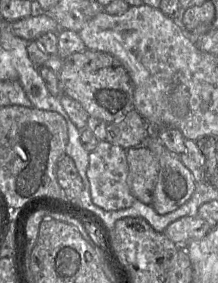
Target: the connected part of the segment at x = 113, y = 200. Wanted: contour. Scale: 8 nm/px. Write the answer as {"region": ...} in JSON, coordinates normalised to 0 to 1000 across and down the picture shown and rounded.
{"region":[[[491,495],[408,541],[399,625],[422,714],[486,746],[592,735],[619,700],[587,647],[583,527]]]}

